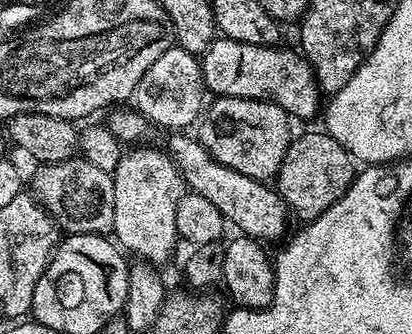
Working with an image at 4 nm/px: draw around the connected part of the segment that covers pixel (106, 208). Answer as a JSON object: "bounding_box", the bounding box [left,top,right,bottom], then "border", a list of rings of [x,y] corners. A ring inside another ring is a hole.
{"bounding_box":[32,156,115,235],"border":[[[83,156],[64,162],[41,165],[32,180],[33,195],[41,201],[47,212],[56,219],[61,231],[109,235],[115,222],[114,178]]]}

